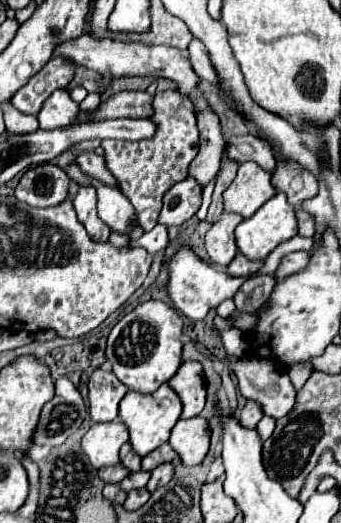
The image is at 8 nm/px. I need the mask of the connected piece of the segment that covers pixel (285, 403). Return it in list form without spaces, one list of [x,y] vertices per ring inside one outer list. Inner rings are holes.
[[[245,356],[245,358],[239,358],[237,362],[231,362],[229,364],[229,370],[233,370],[233,374],[237,376],[239,380],[239,392],[243,398],[247,400],[253,400],[261,406],[263,414],[265,416],[271,416],[271,418],[281,418],[285,416],[293,404],[295,404],[295,390],[293,390],[293,384],[289,380],[289,374],[285,368],[265,360],[265,358],[257,358],[257,356]]]

